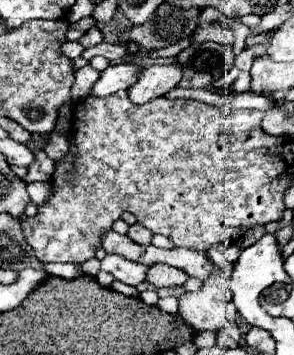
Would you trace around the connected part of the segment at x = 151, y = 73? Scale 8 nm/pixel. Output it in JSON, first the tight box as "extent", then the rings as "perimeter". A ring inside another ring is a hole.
{"extent":[128,65,182,103],"perimeter":[[[146,65],[140,69],[136,83],[128,89],[132,103],[146,103],[148,99],[162,97],[168,89],[176,87],[182,79],[180,65]]]}

